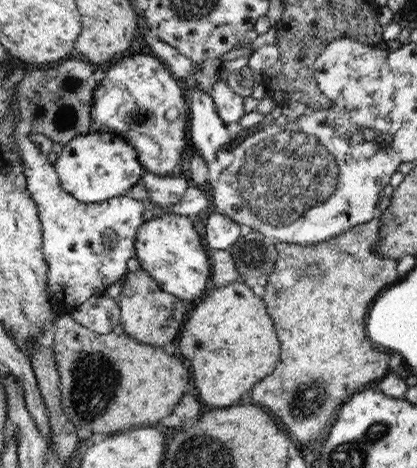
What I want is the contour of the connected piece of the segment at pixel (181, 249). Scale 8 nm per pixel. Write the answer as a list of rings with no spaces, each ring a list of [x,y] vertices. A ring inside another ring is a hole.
[[[162,214],[142,223],[137,232],[135,256],[141,268],[154,276],[155,280],[166,292],[194,304],[209,292],[211,264],[208,254],[200,246],[198,232],[187,216],[178,214]]]

